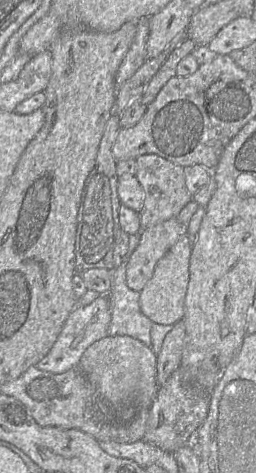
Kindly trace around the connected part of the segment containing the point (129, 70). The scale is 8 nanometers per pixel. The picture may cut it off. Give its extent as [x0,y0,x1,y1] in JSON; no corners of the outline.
[115,18,150,87]

